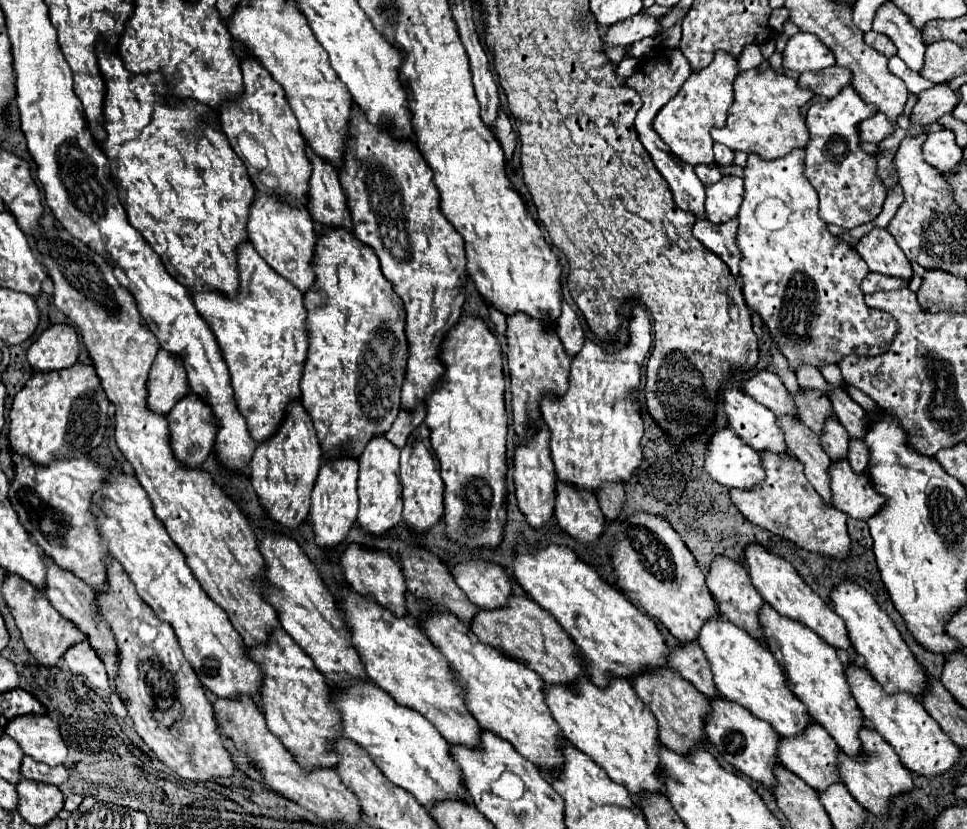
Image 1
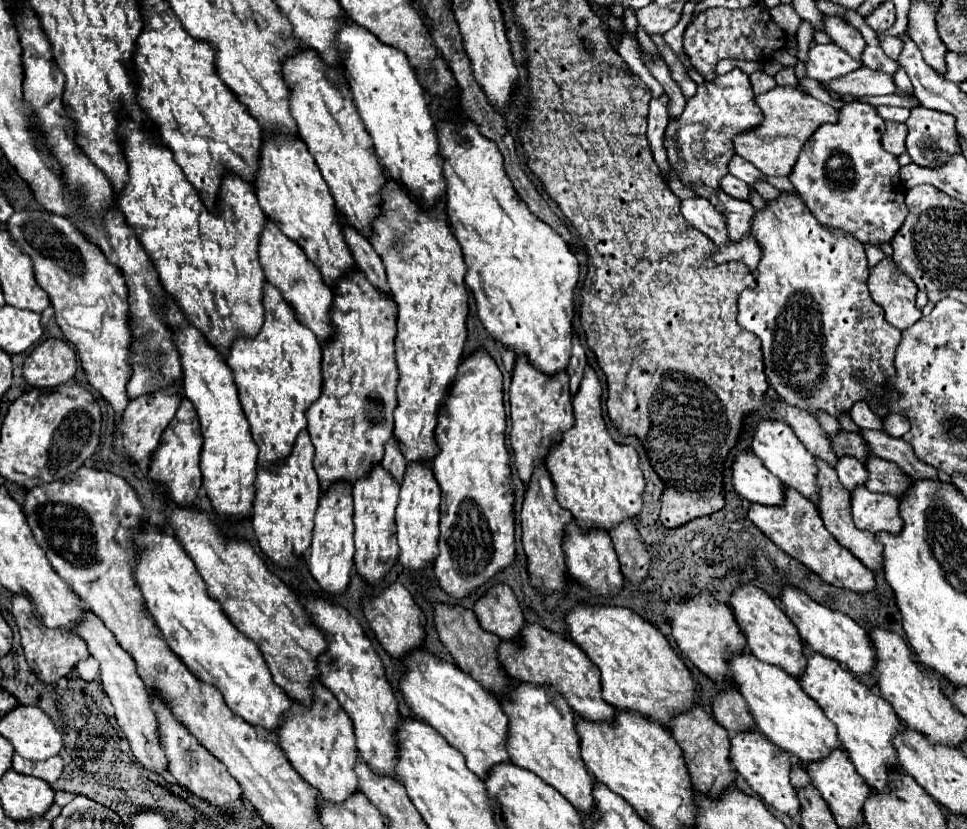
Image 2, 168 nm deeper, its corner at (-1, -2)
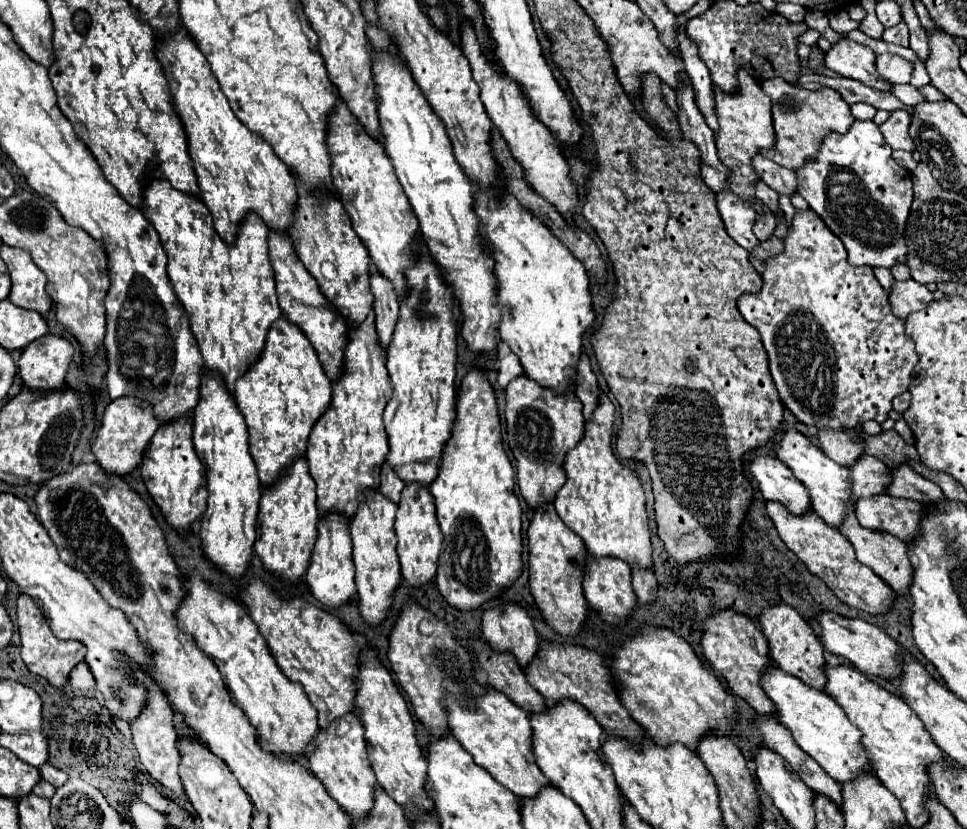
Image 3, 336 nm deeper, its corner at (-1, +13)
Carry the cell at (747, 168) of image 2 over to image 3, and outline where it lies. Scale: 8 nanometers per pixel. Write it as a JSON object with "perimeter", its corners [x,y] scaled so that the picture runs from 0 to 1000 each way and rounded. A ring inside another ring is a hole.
{"perimeter":[[[782,187],[778,192],[778,204],[786,214],[786,218],[796,223],[800,230],[813,233],[813,235],[819,235],[823,230],[823,209],[819,204],[802,199],[790,187]]]}

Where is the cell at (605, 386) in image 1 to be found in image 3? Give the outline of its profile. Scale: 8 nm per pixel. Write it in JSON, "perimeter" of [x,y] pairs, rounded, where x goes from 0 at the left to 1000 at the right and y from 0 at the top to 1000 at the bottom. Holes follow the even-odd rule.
{"perimeter":[[[625,472],[618,476],[618,489],[612,503],[604,513],[604,525],[594,542],[589,542],[583,551],[583,571],[585,583],[575,595],[573,612],[581,628],[602,648],[606,665],[610,669],[633,669],[645,674],[649,682],[658,679],[662,684],[674,684],[674,657],[672,657],[672,638],[670,638],[670,619],[668,619],[668,597],[664,590],[664,580],[660,573],[647,563],[633,544],[633,515],[635,515],[635,489],[627,479]]]}

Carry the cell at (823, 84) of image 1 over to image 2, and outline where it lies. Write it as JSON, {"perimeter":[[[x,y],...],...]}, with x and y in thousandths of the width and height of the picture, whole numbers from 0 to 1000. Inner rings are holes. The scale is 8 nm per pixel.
{"perimeter":[[[896,80],[867,97],[860,97],[854,104],[865,113],[881,113],[881,116],[910,116],[910,113],[927,111],[927,101],[920,89],[914,89]]]}

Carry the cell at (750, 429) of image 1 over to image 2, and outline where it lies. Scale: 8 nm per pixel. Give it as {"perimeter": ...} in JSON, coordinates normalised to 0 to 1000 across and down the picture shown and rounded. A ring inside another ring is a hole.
{"perimeter":[[[786,507],[782,519],[780,519],[780,528],[778,528],[778,545],[788,555],[788,560],[800,572],[805,574],[813,586],[829,593],[829,598],[836,598],[840,608],[846,610],[846,581],[844,581],[844,555],[842,550],[831,540],[831,536],[825,531],[825,526],[821,526],[819,516],[807,507]]]}

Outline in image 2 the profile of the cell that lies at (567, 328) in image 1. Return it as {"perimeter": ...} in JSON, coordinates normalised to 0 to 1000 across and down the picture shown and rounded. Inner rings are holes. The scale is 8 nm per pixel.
{"perimeter":[[[594,405],[594,410],[592,410],[592,432],[589,432],[589,441],[585,446],[587,454],[589,454],[589,473],[592,475],[596,475],[598,468],[600,468],[604,444],[606,444],[606,427],[604,427],[604,420],[600,417],[598,408]]]}

